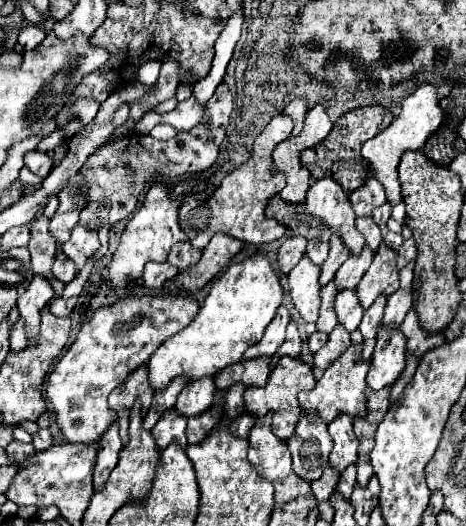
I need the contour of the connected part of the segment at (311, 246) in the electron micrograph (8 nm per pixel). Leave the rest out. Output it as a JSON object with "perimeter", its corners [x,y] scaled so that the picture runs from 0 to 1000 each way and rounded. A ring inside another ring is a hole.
{"perimeter":[[[667,454],[667,458],[659,462],[655,485],[659,485],[672,500],[680,500],[680,504],[689,504],[689,500],[702,492],[702,481],[706,481],[706,462],[685,458],[685,454]]]}

